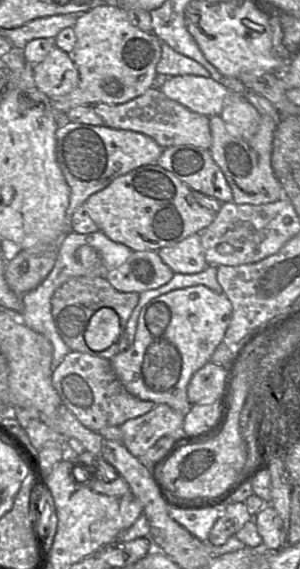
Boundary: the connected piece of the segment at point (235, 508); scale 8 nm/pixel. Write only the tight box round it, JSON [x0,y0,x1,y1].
[209,502,254,546]

